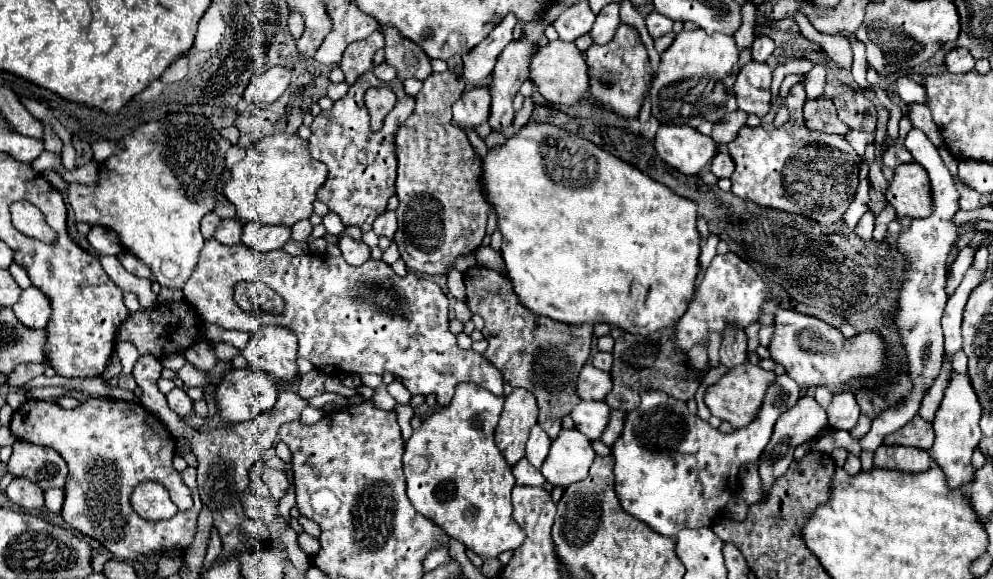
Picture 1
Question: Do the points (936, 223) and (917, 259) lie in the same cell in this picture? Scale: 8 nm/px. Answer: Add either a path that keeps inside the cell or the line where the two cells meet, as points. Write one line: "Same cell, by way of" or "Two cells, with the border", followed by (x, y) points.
Same cell, by way of (921, 228)

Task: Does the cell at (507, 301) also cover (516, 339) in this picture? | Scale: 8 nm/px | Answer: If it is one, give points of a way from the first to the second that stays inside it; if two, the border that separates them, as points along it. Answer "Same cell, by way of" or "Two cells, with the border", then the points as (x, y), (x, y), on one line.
Same cell, by way of (513, 310), (507, 334)

